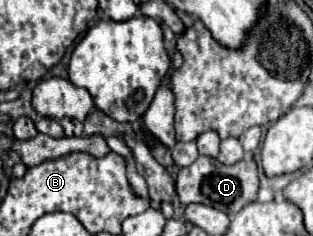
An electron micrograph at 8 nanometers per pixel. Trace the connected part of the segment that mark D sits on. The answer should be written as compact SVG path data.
M198 157L190 167L180 169L180 173L176 177L176 193L184 205L202 203L202 205L220 209L232 217L242 207L256 201L258 167L256 167L254 159L244 159L244 161L238 161L238 163L228 167L228 165L222 165L220 161L216 161L212 157Z

